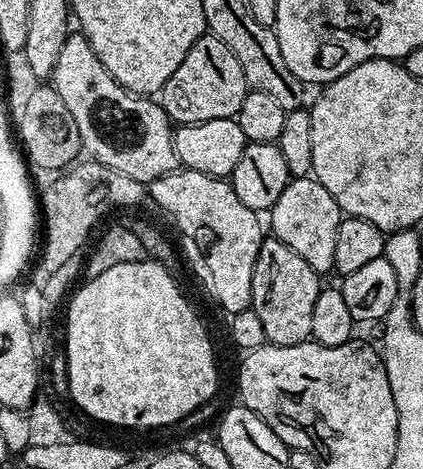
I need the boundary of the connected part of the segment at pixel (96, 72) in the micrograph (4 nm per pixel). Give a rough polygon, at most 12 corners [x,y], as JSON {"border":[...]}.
{"border":[[70,33],[51,86],[96,162],[146,185],[178,170],[160,102]]}

